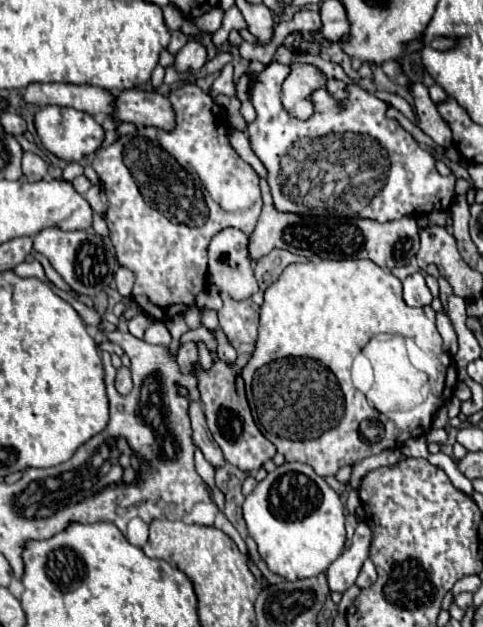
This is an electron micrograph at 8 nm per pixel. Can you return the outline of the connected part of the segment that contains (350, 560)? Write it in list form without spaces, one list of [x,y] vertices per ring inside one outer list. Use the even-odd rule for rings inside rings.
[[[365,522],[357,524],[357,530],[351,538],[351,546],[329,566],[327,580],[331,592],[345,592],[349,586],[355,584],[355,578],[363,566],[363,562],[369,558],[369,546],[371,546],[371,530]]]

